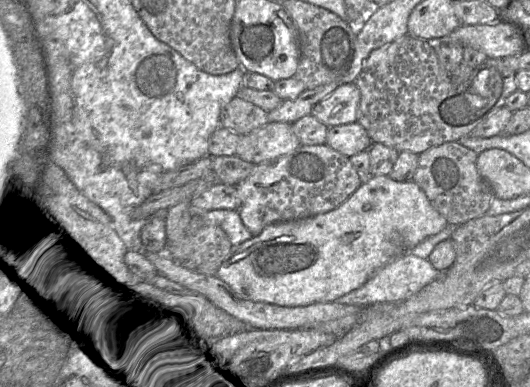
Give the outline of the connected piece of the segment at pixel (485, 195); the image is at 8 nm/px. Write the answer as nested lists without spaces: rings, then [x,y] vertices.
[[[456,141],[431,147],[419,155],[413,181],[450,225],[458,226],[484,216],[490,208],[494,194],[476,167],[477,158],[476,152]]]

